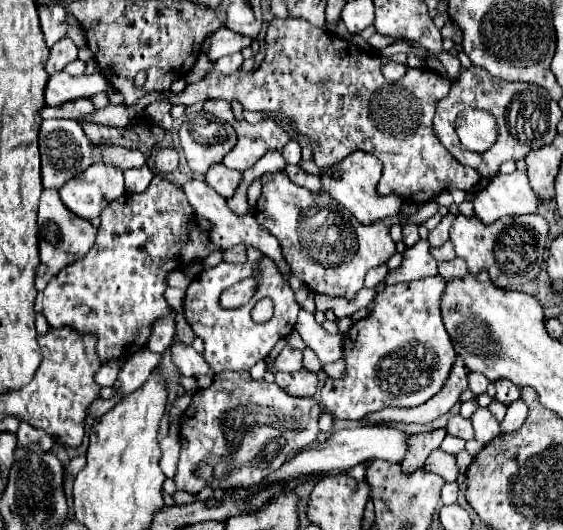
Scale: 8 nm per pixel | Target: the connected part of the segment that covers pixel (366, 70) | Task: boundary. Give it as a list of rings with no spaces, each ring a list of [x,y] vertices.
[[[273,18],[267,28],[265,44],[265,58],[255,72],[221,74],[213,70],[203,80],[187,84],[179,94],[165,90],[145,94],[133,106],[107,104],[103,110],[91,112],[85,120],[111,128],[125,128],[157,100],[185,106],[205,102],[207,98],[225,98],[229,102],[239,100],[245,110],[281,110],[287,114],[299,132],[317,140],[319,146],[313,154],[319,168],[333,166],[357,150],[377,156],[383,162],[379,194],[399,192],[405,202],[425,204],[451,188],[467,192],[481,180],[479,172],[459,164],[435,136],[435,108],[439,98],[445,98],[451,88],[449,78],[443,74],[429,68],[407,66],[401,80],[387,82],[381,74],[383,64],[389,60],[405,64],[405,56],[395,54],[391,58],[383,58],[367,54],[353,42],[341,40],[339,36],[301,18]]]

